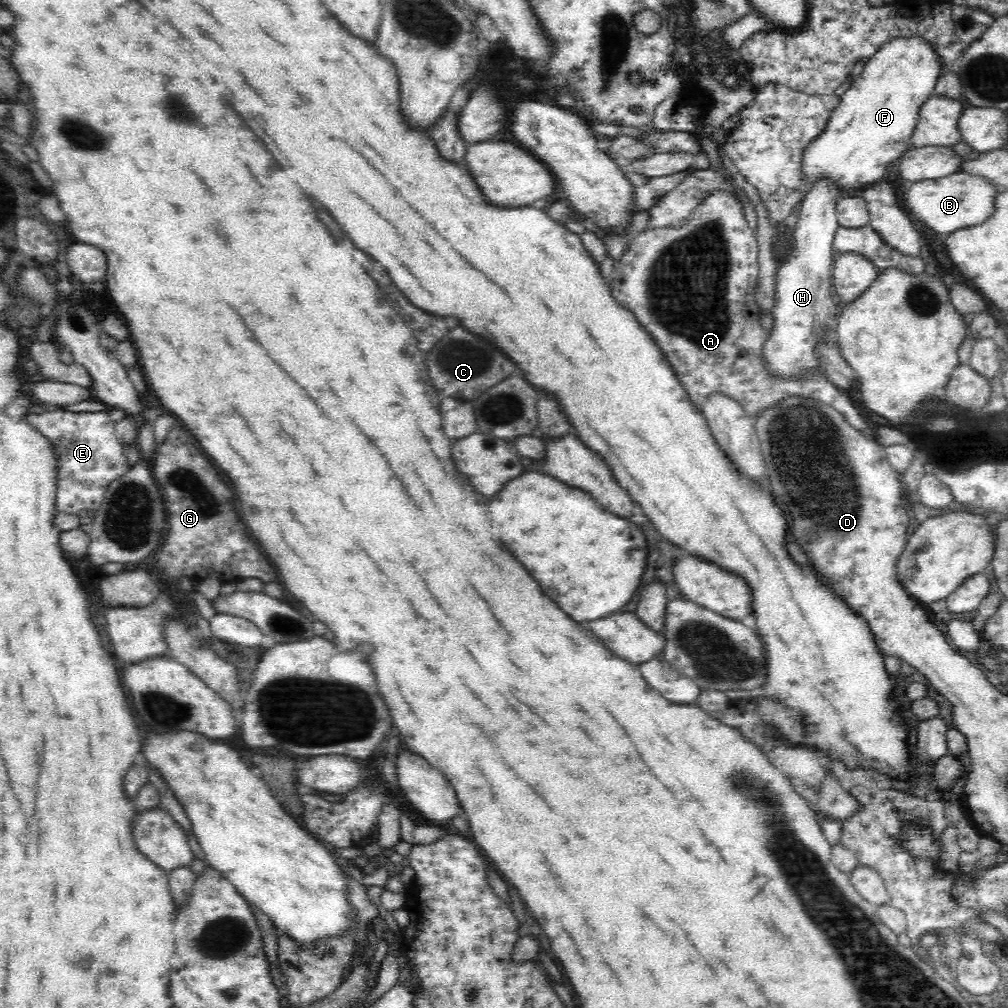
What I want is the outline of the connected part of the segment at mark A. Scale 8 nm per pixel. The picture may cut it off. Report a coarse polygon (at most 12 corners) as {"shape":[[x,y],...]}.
{"shape":[[732,192],[647,228],[612,294],[689,400],[756,419],[802,396],[872,434],[823,374],[769,374],[758,243]]}

